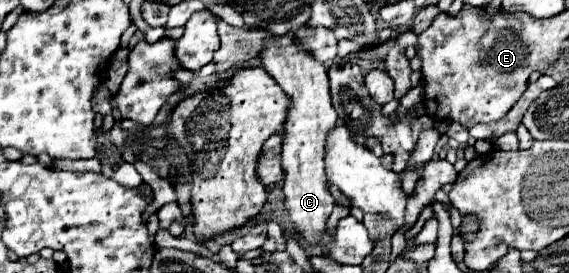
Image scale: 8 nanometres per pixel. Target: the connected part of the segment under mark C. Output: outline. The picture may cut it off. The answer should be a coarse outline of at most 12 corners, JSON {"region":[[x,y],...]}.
{"region":[[292,32],[270,36],[266,72],[290,96],[284,202],[308,244],[334,208],[328,72]]}

